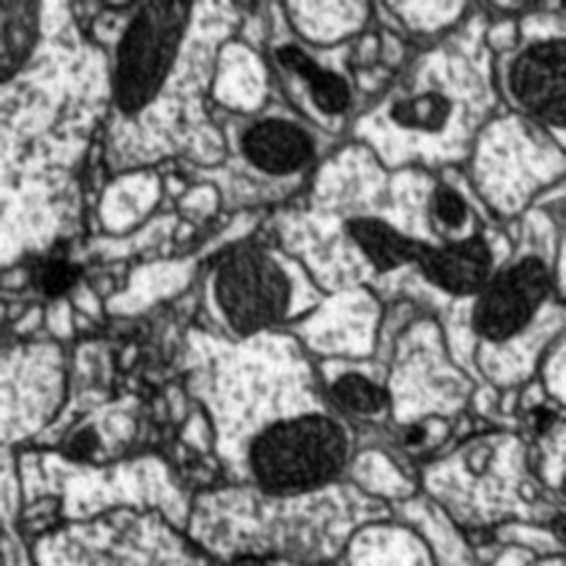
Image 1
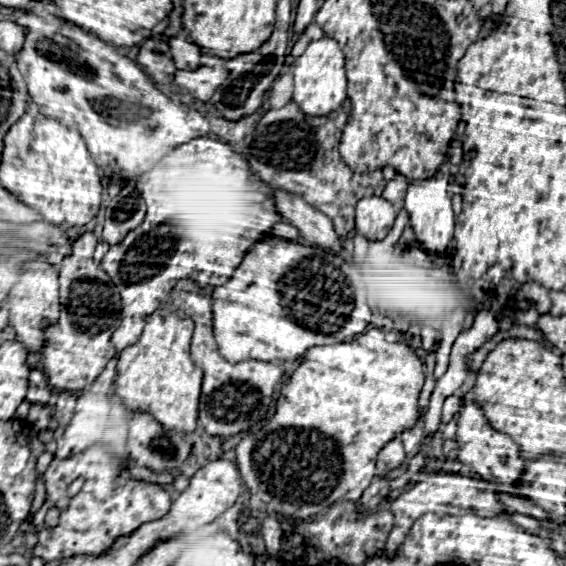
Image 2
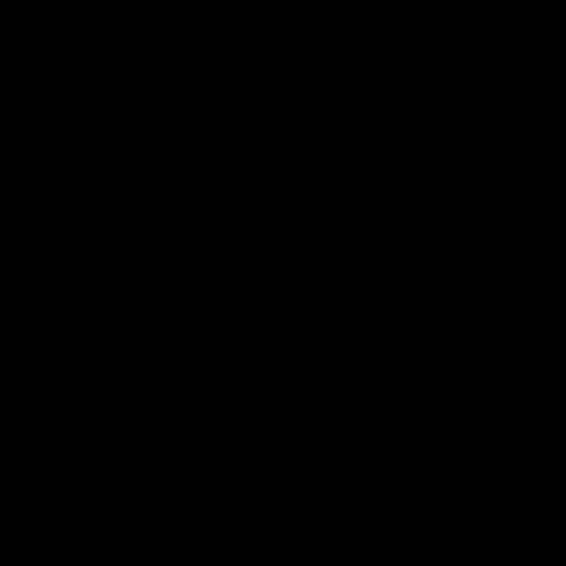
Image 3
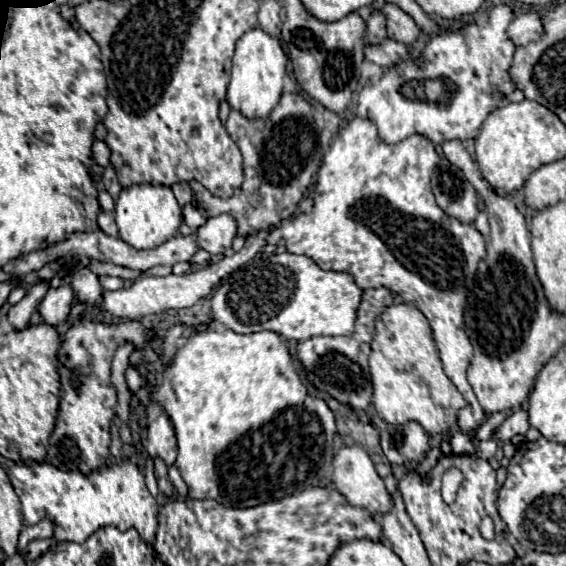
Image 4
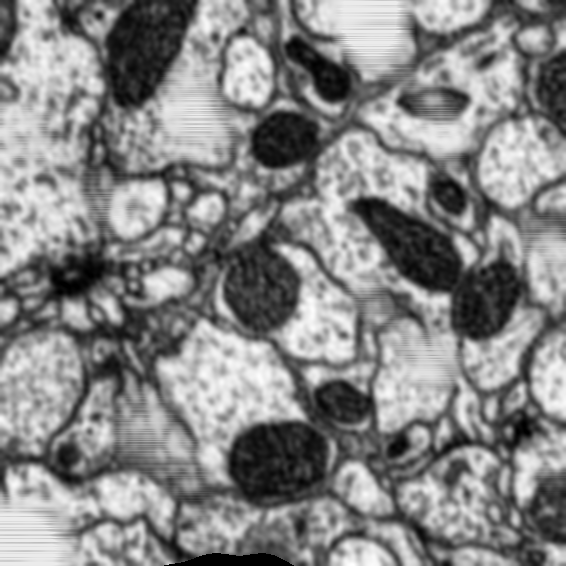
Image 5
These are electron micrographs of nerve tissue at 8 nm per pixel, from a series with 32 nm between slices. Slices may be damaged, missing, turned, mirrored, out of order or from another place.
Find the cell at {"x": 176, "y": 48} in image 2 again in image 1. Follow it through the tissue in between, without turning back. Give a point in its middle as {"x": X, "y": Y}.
{"x": 369, "y": 50}

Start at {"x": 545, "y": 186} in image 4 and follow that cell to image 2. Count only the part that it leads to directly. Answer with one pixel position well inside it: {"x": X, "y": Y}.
{"x": 4, "y": 206}

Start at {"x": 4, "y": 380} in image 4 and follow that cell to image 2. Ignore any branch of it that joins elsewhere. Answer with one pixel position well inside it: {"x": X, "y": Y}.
{"x": 520, "y": 392}

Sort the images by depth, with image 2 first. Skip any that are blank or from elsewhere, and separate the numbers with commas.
2, 5, 1, 4

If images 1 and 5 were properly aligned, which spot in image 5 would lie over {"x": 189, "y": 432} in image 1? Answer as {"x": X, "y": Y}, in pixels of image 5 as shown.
{"x": 170, "y": 438}

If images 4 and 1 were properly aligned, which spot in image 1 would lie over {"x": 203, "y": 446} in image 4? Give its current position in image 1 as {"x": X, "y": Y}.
{"x": 242, "y": 434}

